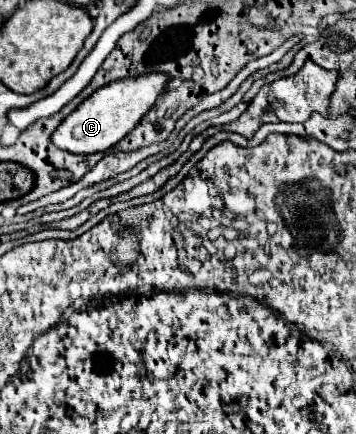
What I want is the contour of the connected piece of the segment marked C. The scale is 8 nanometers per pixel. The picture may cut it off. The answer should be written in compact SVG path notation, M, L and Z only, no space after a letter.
M149 73L137 79L119 79L101 87L97 93L87 97L51 135L51 143L63 151L85 155L107 151L117 141L121 141L139 121L141 117L153 107L155 99L163 93L167 83L167 75Z

